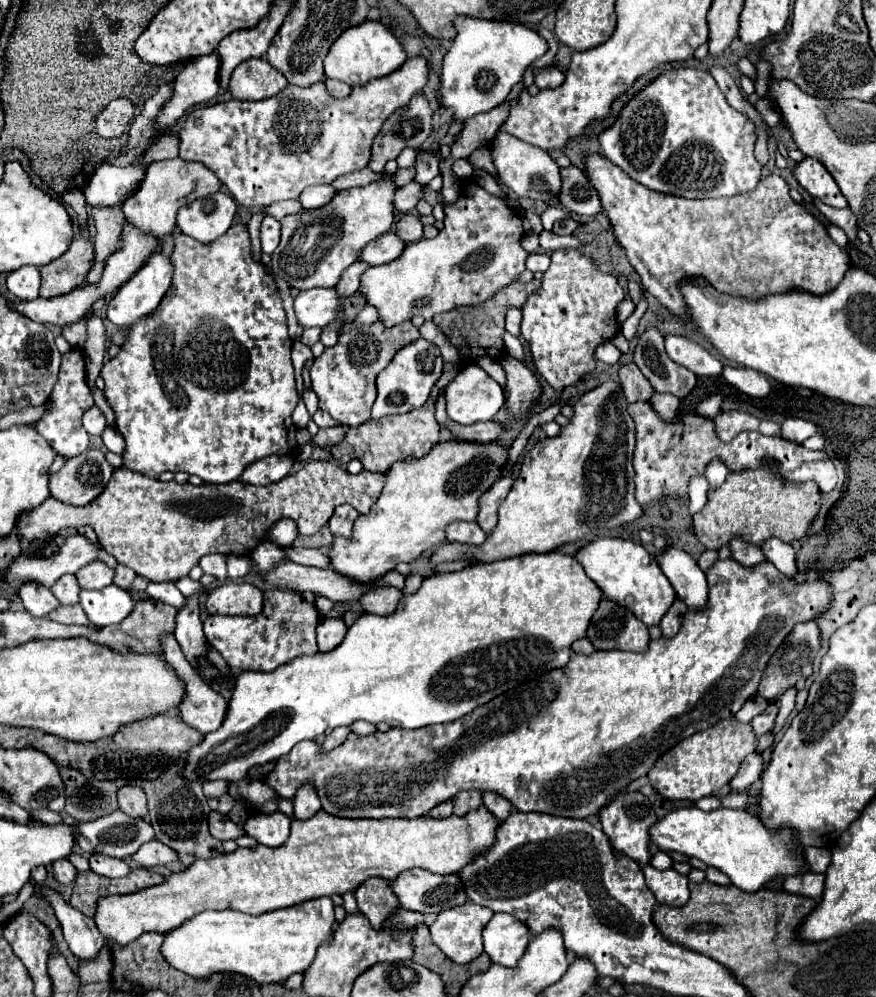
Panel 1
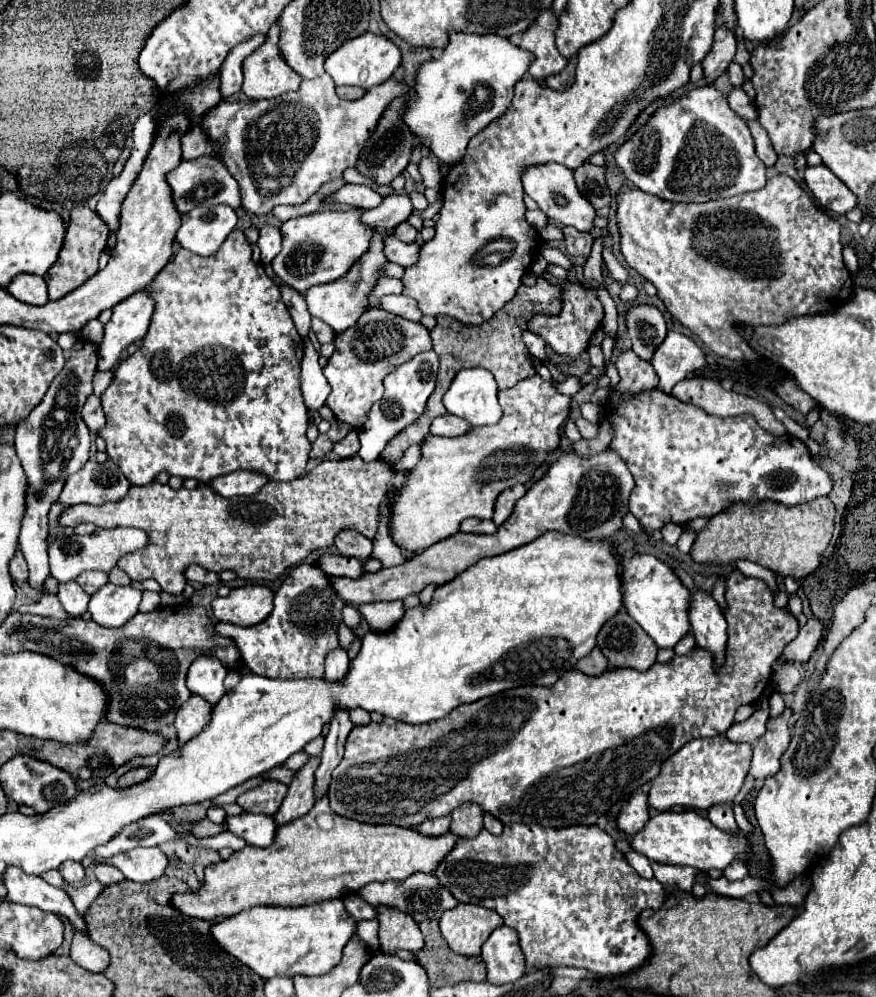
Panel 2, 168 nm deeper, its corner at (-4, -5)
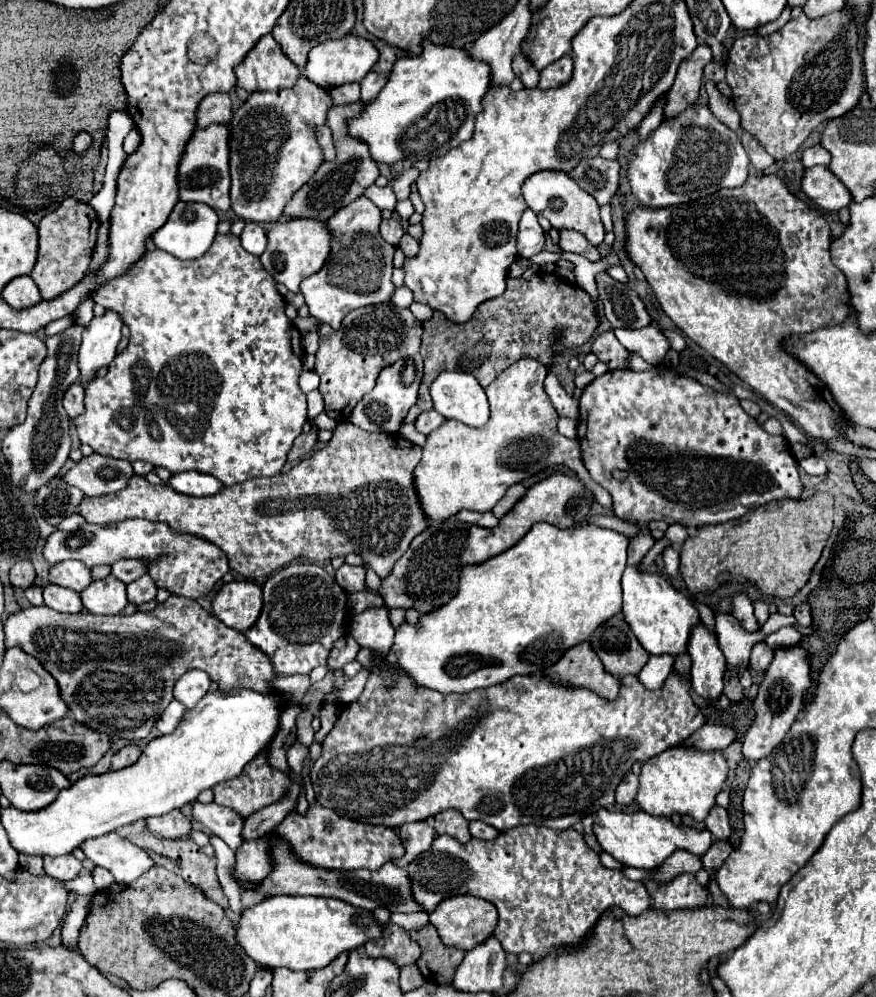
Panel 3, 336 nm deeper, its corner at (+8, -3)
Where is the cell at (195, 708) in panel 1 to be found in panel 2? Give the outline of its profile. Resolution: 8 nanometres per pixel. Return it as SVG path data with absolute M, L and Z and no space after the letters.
M195 693L189 697L185 705L179 707L175 729L177 729L177 739L181 745L191 741L197 733L201 733L201 729L205 729L205 725L209 725L211 709L213 705Z

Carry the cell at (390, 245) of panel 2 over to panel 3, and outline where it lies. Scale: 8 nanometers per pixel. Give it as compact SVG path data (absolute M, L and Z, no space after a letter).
M403 235L401 237L401 243L399 243L399 247L403 249L403 253L407 255L407 257L415 257L417 255L417 251L419 251L419 241L415 241L411 235Z

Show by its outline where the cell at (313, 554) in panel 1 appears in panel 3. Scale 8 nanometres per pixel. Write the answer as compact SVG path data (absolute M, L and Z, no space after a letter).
M341 565L337 569L337 583L347 591L363 591L365 589L365 567L351 567L351 565Z

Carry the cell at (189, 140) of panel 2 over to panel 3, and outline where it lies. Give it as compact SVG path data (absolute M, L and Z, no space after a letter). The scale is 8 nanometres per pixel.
M229 93L209 95L197 111L197 127L207 127L211 123L227 123L231 119L231 99Z

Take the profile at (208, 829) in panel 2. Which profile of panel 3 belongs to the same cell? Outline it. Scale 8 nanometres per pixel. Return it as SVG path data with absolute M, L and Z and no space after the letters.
M177 809L169 811L161 817L145 819L145 825L151 833L163 837L163 839L181 839L191 833L191 821Z

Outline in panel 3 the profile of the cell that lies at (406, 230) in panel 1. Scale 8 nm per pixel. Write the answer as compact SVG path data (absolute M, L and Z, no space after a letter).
M385 219L383 223L381 223L381 235L383 235L383 239L385 241L389 241L389 243L393 243L393 245L397 245L399 243L399 239L403 237L403 229L401 229L401 223L397 221L397 219Z

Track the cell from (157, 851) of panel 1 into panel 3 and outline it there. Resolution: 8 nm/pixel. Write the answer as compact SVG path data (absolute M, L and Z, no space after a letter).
M119 833L87 839L81 843L81 849L95 865L111 871L117 883L133 883L139 875L153 867L151 857Z

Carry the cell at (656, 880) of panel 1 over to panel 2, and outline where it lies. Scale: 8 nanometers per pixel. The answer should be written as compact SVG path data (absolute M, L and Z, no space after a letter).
M631 851L631 853L627 853L625 857L627 857L629 865L631 865L641 877L647 877L647 879L653 877L653 871L651 871L651 867L649 867L649 859L647 859L645 855L641 855L641 853L637 853L637 851Z

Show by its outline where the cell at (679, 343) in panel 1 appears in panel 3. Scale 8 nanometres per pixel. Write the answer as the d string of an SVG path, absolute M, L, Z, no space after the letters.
M649 325L637 331L629 331L627 327L617 327L613 329L613 333L627 351L639 353L651 365L659 365L669 351L669 341L663 337L657 325Z

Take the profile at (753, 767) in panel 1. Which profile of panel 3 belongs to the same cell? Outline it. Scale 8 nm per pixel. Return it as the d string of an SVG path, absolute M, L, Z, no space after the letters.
M801 645L793 647L777 647L773 653L771 665L763 673L763 681L759 685L757 697L753 701L755 709L755 721L747 735L743 737L743 755L745 759L759 761L767 757L787 735L789 727L795 723L799 711L803 711L805 693L811 687L811 665L809 665L809 653Z

